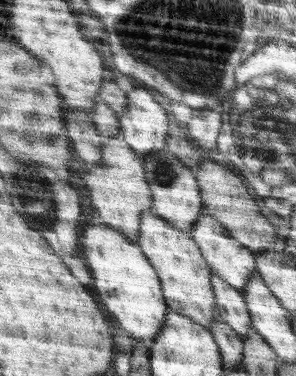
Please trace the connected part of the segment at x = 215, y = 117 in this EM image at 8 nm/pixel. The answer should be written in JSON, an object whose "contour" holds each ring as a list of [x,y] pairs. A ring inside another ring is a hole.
{"contour":[[[193,109],[192,118],[188,121],[186,135],[192,140],[198,143],[198,146],[204,147],[204,149],[214,149],[216,147],[216,137],[218,137],[221,130],[220,125],[222,119],[220,119],[220,109]]]}

